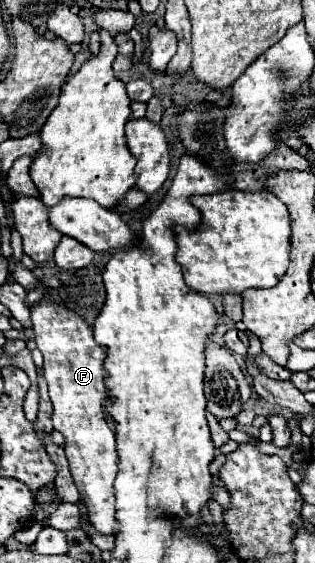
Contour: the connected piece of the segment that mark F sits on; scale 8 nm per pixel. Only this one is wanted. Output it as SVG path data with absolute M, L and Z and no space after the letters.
M40 300L30 308L32 330L38 350L44 356L44 378L48 382L50 400L54 404L52 424L64 438L64 452L70 462L74 484L80 500L88 508L90 522L102 534L114 534L118 520L114 518L114 478L118 468L116 434L104 420L104 402L108 398L104 358L106 348L94 342L92 328L68 308Z

